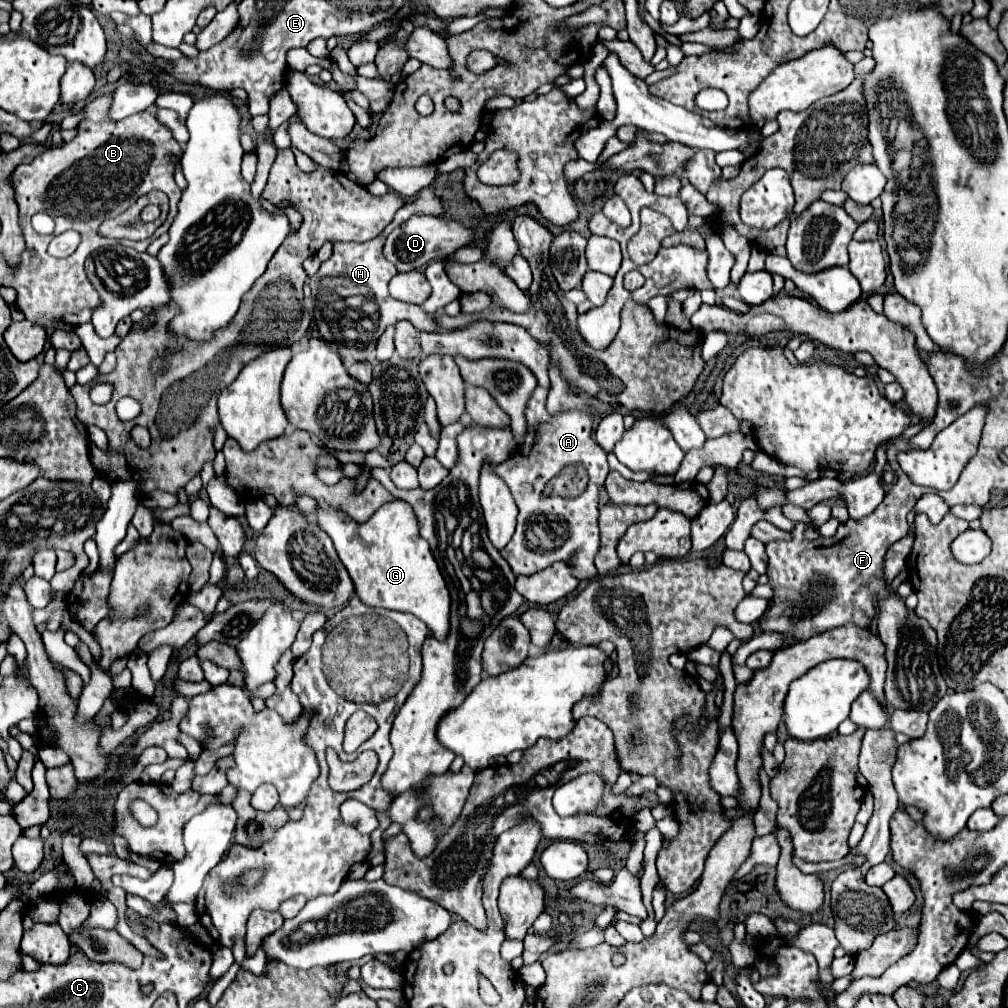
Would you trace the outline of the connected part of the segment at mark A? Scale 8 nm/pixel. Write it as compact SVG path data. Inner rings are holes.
M537 385L533 391L529 403L527 403L527 437L525 443L519 445L517 453L511 455L511 459L499 463L495 467L495 473L501 475L501 479L511 489L511 495L517 503L519 517L517 517L517 531L511 537L511 541L505 545L501 555L511 565L515 575L533 575L545 567L549 567L555 561L565 561L573 551L579 551L573 573L581 581L589 581L597 577L595 569L595 555L599 553L599 495L605 483L605 477L609 473L607 455L603 455L603 449L595 443L591 431L593 431L593 417L583 411L565 411L555 417L551 417L545 409L549 389L543 389ZM565 467L585 467L589 475L589 483L581 497L577 499L561 499L551 497L543 499L543 487L549 479L557 477Z

